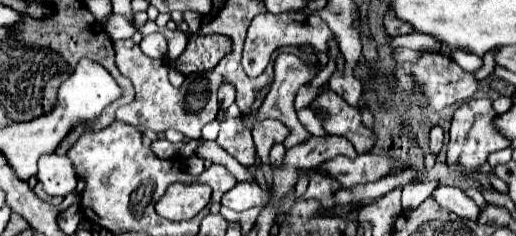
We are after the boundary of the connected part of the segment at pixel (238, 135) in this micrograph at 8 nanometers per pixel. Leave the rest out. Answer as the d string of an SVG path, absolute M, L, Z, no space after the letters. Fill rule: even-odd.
M226 119L220 123L220 135L216 139L216 143L228 151L232 157L236 157L244 167L252 167L254 165L254 141L252 141L252 133L246 131L246 127L242 127L242 123L238 123L238 119Z

